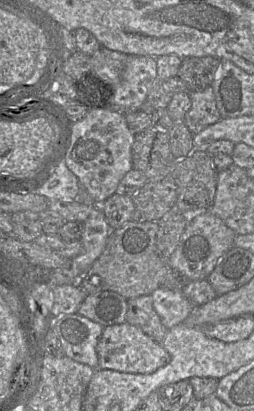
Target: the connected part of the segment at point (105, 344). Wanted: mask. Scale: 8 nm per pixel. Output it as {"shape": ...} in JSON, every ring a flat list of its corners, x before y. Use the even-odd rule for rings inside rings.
{"shape":[[124,322,104,327,96,346,98,368,132,374,150,374,167,365,170,354,162,344,148,336,140,327]]}

